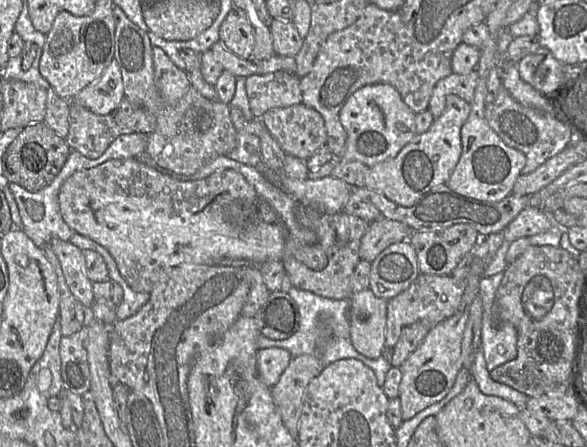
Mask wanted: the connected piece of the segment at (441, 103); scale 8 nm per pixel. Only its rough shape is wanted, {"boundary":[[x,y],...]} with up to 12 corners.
{"boundary":[[475,69],[451,73],[438,81],[428,107],[434,118],[443,113],[449,94],[471,104]]}

